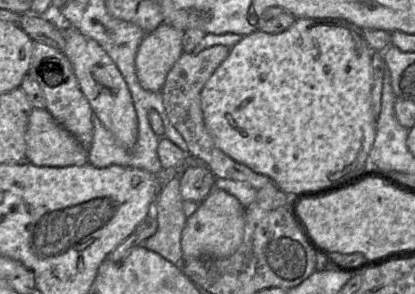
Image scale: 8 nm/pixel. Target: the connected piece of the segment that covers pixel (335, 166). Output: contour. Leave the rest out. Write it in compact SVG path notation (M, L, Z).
M297 18L287 30L270 34L257 30L246 35L230 49L228 57L220 64L201 91L201 107L206 128L216 146L231 159L256 173L268 176L284 193L294 196L321 188L351 176L369 166L368 156L376 136L376 121L371 106L371 57L364 31L356 24L342 18Z

